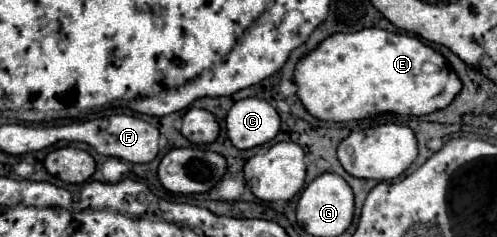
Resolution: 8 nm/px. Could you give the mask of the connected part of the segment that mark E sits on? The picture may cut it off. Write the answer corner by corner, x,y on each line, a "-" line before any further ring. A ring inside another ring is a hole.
381,28
325,38
297,62
293,82
307,112
333,122
363,120
383,112
423,116
447,108
461,90
461,80
439,52
415,36
-
425,64
433,64
435,72
425,72

